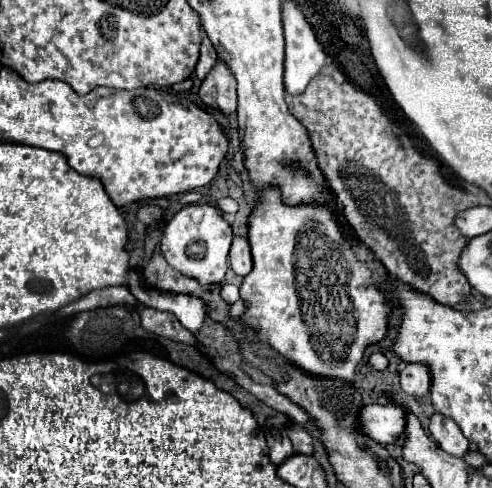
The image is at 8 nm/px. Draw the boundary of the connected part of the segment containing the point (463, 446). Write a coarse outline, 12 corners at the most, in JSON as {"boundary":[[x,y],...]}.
{"boundary":[[441,414],[431,416],[433,440],[451,456],[463,456],[469,440]]}

